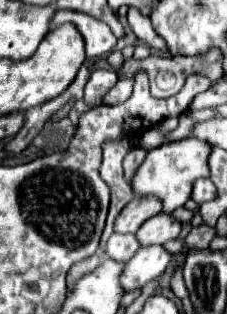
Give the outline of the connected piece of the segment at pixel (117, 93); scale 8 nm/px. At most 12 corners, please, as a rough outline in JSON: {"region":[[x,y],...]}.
{"region":[[120,78],[102,98],[104,104],[122,104],[132,96],[134,78]]}

